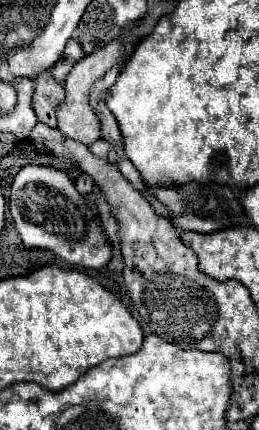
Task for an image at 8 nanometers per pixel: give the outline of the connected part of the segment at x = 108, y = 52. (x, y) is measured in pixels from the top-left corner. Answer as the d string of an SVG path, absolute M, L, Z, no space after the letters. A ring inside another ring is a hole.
M118 38L118 40L110 42L110 44L106 44L102 50L96 50L94 54L84 56L78 64L74 64L74 68L70 70L70 76L66 76L66 82L64 82L66 98L56 108L56 118L58 118L56 128L64 136L68 136L68 138L72 138L76 142L82 142L82 144L92 144L92 142L96 142L100 138L100 124L98 124L98 118L96 118L94 110L88 104L88 90L98 78L102 78L106 74L108 68L112 68L116 64L124 64L122 50L124 50L124 46L122 46L122 40Z

